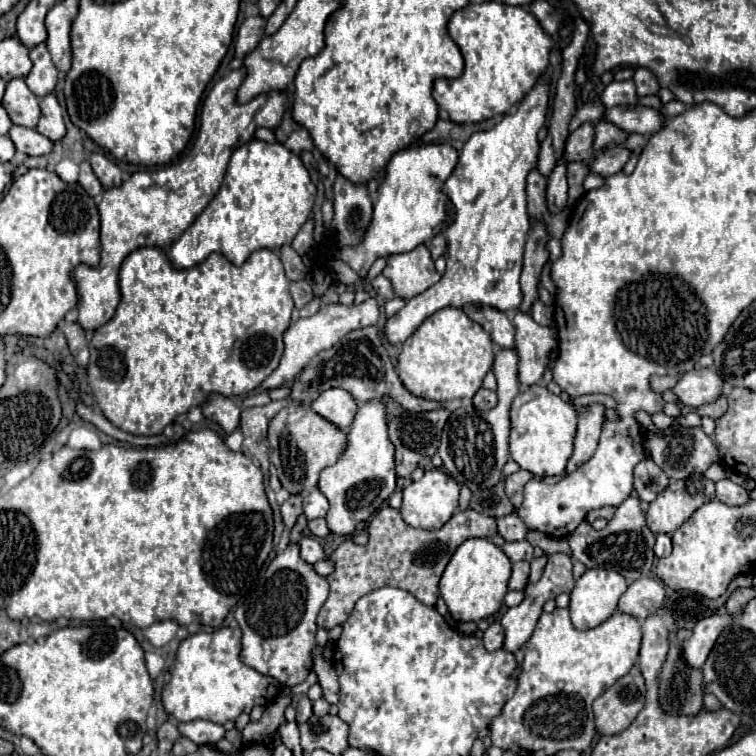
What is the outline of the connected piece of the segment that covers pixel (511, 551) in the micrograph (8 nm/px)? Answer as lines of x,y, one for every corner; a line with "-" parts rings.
519,540
519,542
505,542
501,548
511,562
519,562
519,560
533,560
533,546
527,540

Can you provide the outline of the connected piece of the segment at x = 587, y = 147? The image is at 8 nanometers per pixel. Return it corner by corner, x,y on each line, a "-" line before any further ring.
585,122
565,142
565,162
589,162
593,158
593,124

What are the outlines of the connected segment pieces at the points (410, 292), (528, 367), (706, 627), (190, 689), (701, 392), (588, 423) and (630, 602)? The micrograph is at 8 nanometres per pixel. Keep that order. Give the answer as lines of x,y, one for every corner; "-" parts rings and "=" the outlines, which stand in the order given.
423,244
411,252
389,256
383,276
391,280
395,294
403,300
411,300
441,280
441,274
435,270
433,258
=
517,312
513,318
515,334
515,350
519,356
519,382
525,386
533,386
541,380
549,352
557,346
557,334
553,328
537,324
529,312
=
713,614
709,618
703,618
695,624
691,636
681,642
681,658
689,668
701,668
705,658
709,656
717,636
721,630
731,624
733,616
719,616
=
225,626
213,632
197,632
185,638
177,648
171,680
165,684
161,694
165,712
171,714
177,722
213,720
215,724
225,724
235,720
241,712
249,714
253,706
267,706
271,678
261,676
257,670
245,666
239,660
239,650
239,628
=
693,368
677,380
673,392
683,406
699,408
721,396
721,384
723,380
711,368
=
589,404
581,412
577,436
575,436
575,450
567,462
567,474
573,472
577,466
581,466
585,460
589,460
589,456
593,456
603,424
605,424
605,406
603,404
=
639,578
633,584
629,584
629,588
619,598
619,610
643,622
645,616
651,616
661,608
663,598
665,598
663,582
655,578

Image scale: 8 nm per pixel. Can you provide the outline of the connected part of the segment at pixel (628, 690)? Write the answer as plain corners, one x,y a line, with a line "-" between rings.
637,666
605,690
593,704
595,728
601,736
623,732
645,706
645,682

